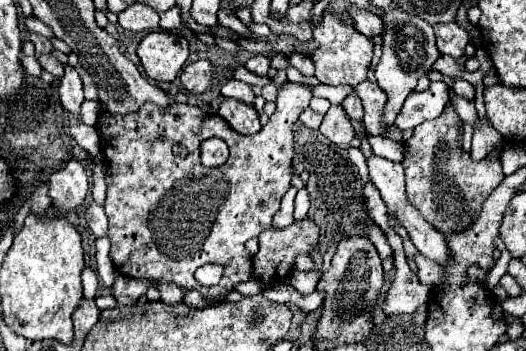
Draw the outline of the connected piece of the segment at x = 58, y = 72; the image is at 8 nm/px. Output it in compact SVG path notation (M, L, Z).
M40 55L40 57L38 57L38 63L42 65L44 71L52 73L52 75L58 77L58 79L64 75L64 67L62 67L62 63L60 63L54 55Z

